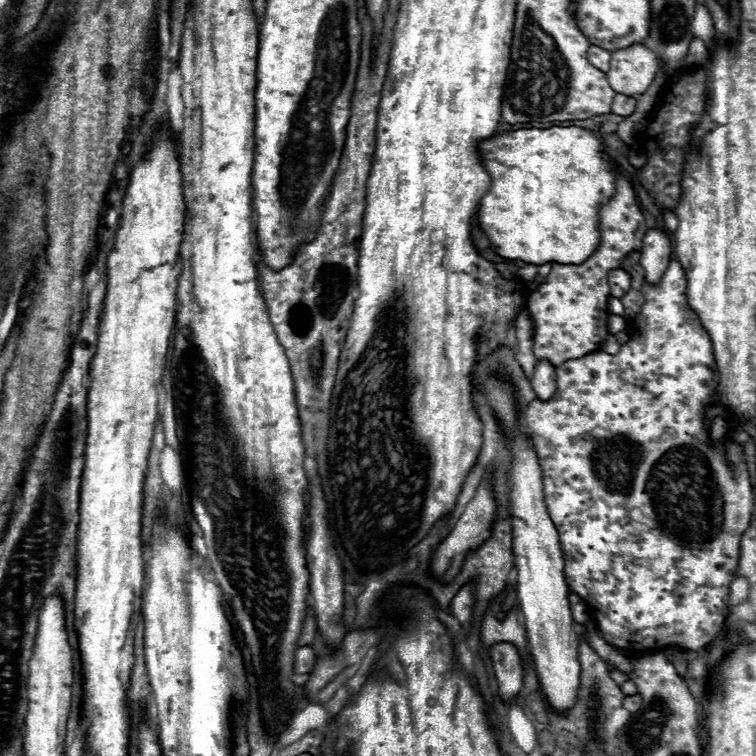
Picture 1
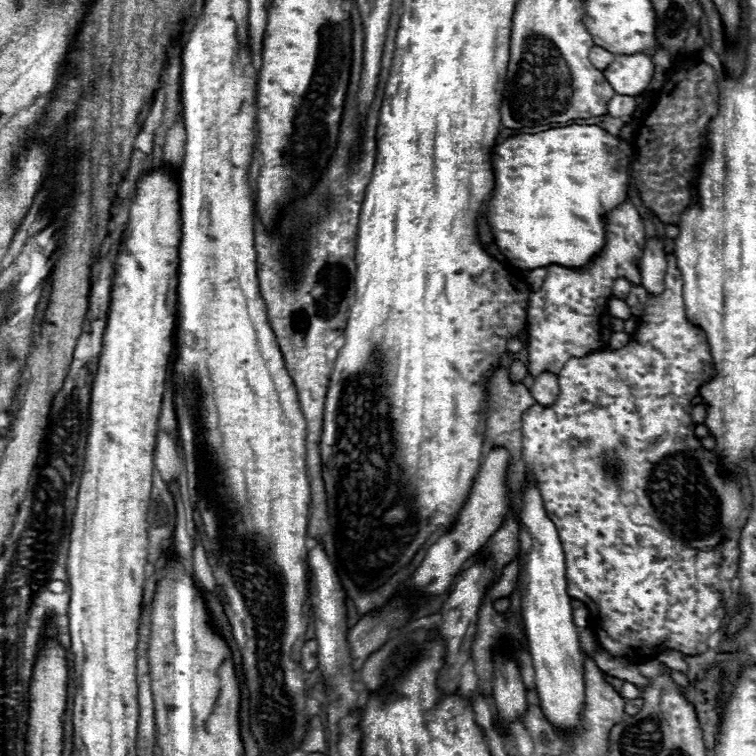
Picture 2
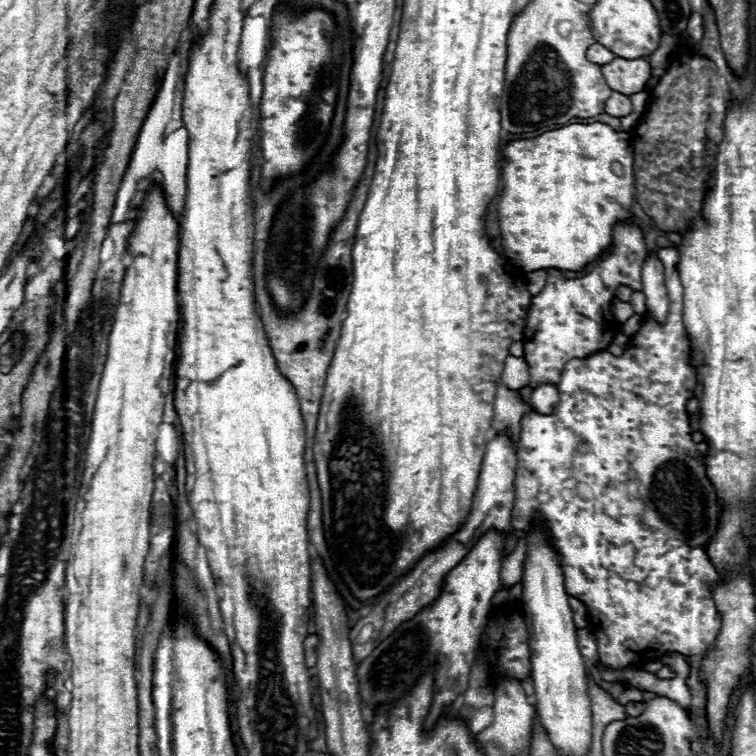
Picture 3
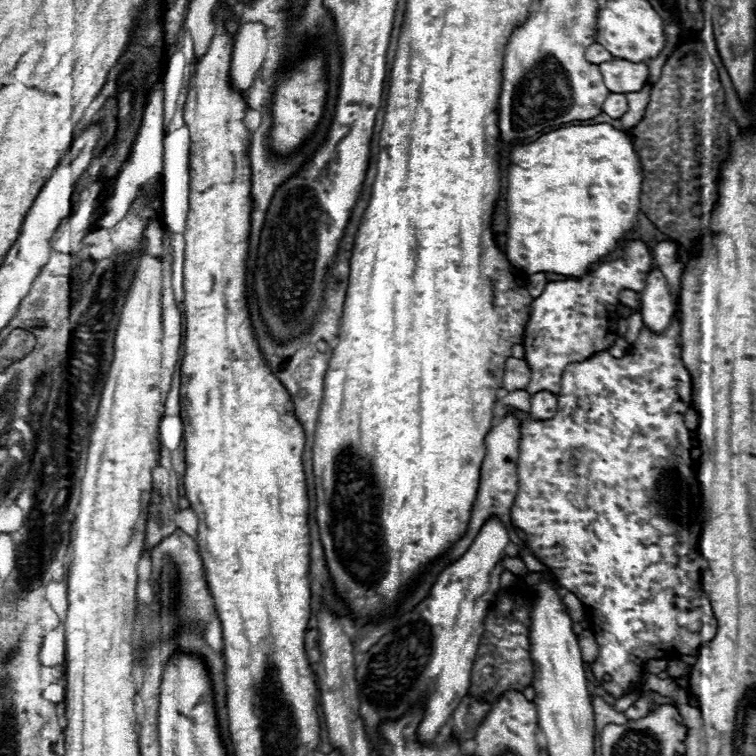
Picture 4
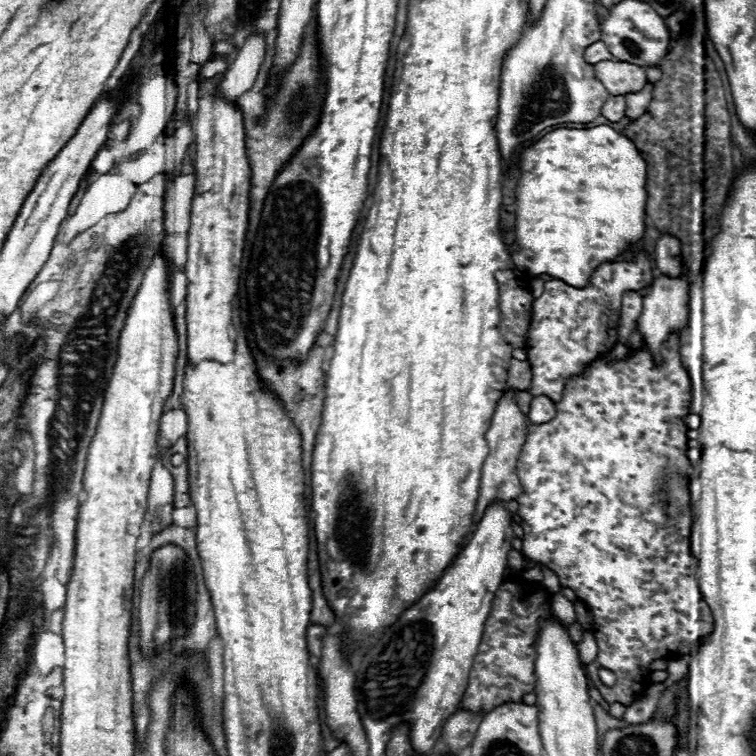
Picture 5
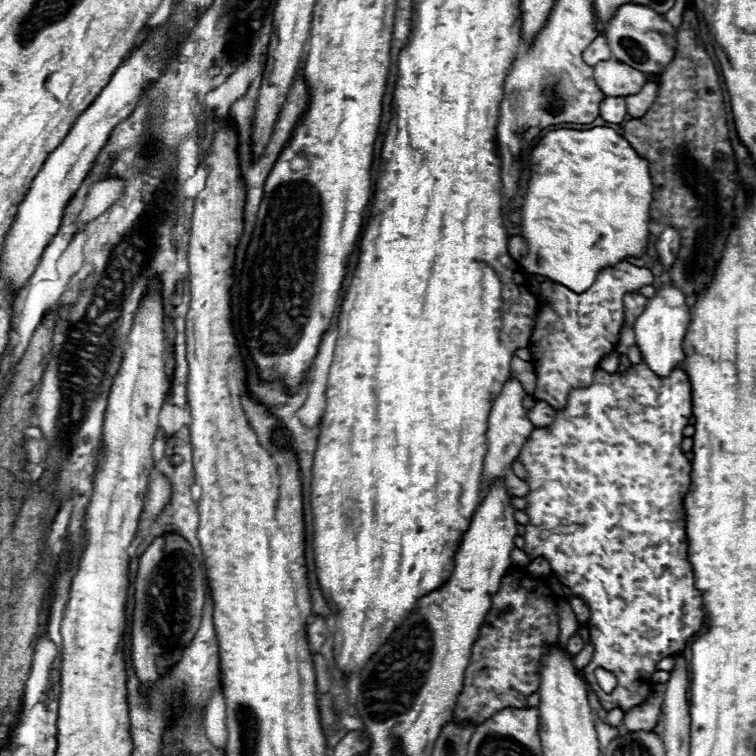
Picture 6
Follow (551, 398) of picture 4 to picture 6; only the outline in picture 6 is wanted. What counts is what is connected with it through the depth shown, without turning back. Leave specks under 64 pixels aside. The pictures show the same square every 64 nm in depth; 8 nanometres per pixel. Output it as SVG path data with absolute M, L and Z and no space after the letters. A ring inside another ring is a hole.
M538 400L536 406L532 410L528 410L528 418L530 422L536 426L536 428L546 428L554 422L554 416L556 416L556 410L550 408L546 402Z

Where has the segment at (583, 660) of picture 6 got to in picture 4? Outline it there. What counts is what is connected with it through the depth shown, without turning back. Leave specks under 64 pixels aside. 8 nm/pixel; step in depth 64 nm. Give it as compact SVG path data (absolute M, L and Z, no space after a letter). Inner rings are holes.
M584 630L578 636L578 646L580 646L580 652L582 652L582 660L584 662L594 662L598 658L598 644L596 644L596 638L594 638L592 632Z

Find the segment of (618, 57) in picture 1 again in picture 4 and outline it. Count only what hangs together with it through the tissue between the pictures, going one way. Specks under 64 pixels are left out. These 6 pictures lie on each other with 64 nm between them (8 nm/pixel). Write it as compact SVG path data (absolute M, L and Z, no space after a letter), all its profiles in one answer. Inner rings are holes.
M612 60L598 64L598 70L602 72L602 80L606 88L614 94L628 94L638 92L648 82L648 66L636 64L628 60Z

